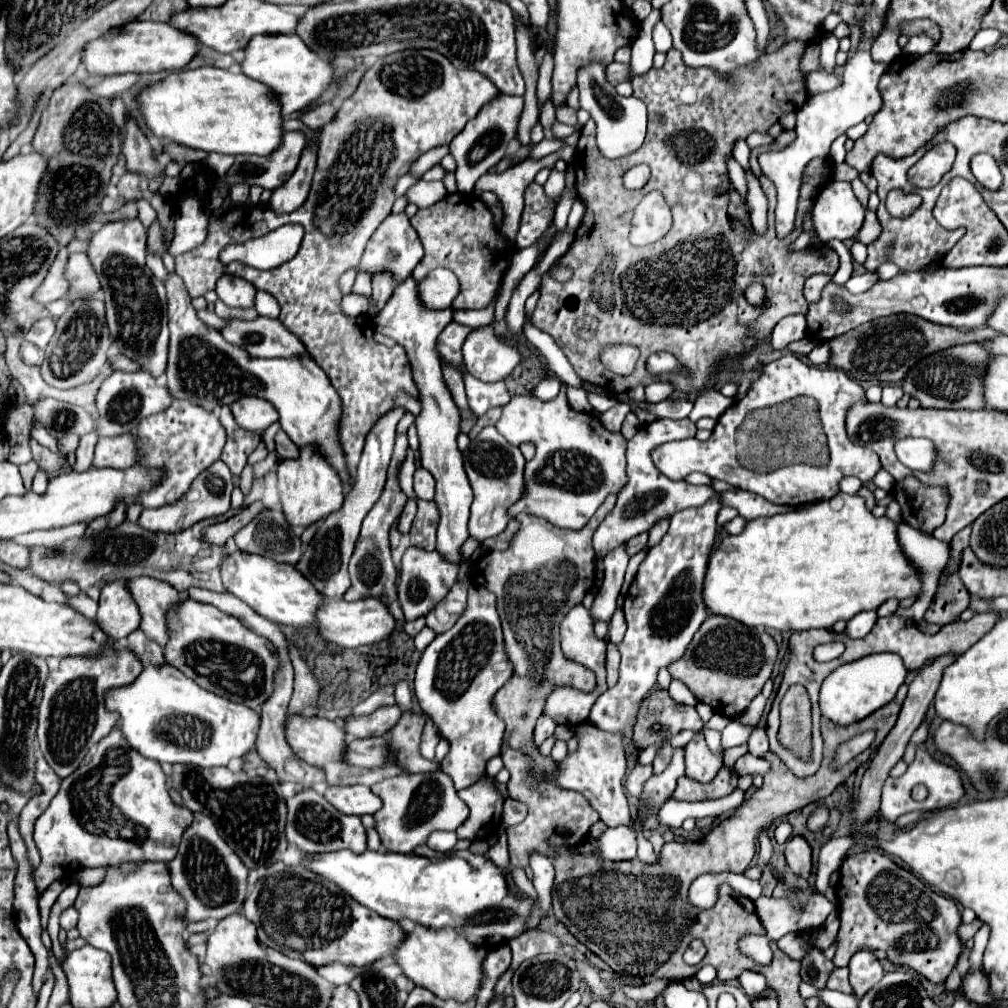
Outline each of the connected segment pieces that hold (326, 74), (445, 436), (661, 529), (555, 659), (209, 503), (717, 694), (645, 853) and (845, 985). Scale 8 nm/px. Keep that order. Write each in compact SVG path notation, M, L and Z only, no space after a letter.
M262 34L252 36L244 48L242 74L252 80L258 80L270 88L274 98L280 104L282 116L298 112L310 106L322 96L326 86L332 82L332 66L326 58L310 52L306 44L296 34Z
M406 278L406 282L398 284L394 288L392 298L388 300L386 308L374 318L376 330L394 338L408 354L412 374L414 374L414 384L418 390L418 402L422 406L420 414L416 416L416 430L418 430L418 440L420 440L420 460L422 468L426 468L434 478L436 478L436 498L434 502L438 504L440 510L440 522L438 522L438 554L460 568L458 572L458 582L468 580L468 570L470 564L462 556L460 548L468 540L468 518L470 518L470 504L472 504L472 488L468 482L468 476L464 472L464 460L462 452L458 450L456 436L460 434L460 410L456 408L452 394L448 386L444 384L442 378L442 368L440 368L440 358L436 350L436 340L440 332L452 322L451 308L438 310L438 312L426 312L422 304L418 304L418 292L414 292L414 278Z
M662 518L660 522L656 522L654 524L654 528L650 530L650 540L648 540L648 548L652 548L652 546L656 546L660 540L662 540L662 536L666 534L666 530L668 530L668 524L670 524L670 518Z
M610 494L580 532L560 530L566 544L562 560L522 560L514 556L512 550L506 550L488 552L478 562L484 586L498 598L504 648L514 666L512 678L494 696L494 708L506 722L502 760L510 772L508 794L512 800L520 800L528 806L526 820L506 830L510 868L528 868L528 854L532 850L554 858L556 848L576 848L586 840L590 826L596 822L596 818L590 818L590 810L586 812L586 798L580 792L556 786L554 776L558 762L538 752L538 746L534 746L534 726L544 712L546 698L558 684L568 684L584 692L590 692L596 686L594 672L564 656L560 648L560 622L576 604L582 602L594 584L596 554L592 548L592 534L614 504L616 496Z
M216 460L210 468L198 474L190 490L182 496L182 500L176 500L174 504L162 506L162 508L144 508L138 524L142 528L150 528L154 532L180 532L182 528L190 528L190 524L196 524L204 518L220 516L230 508L230 492L232 492L232 474L226 468L222 460Z
M708 616L694 634L686 656L670 664L668 672L674 680L684 682L700 702L710 704L720 714L736 718L748 708L752 698L770 678L776 654L776 642L768 632L746 628L744 624L726 620L724 616Z
M638 830L638 832L636 832L636 840L638 840L638 858L640 858L644 864L656 864L658 856L654 854L652 844L644 838L642 830Z
M834 968L828 976L826 988L840 990L844 994L852 994L852 988L850 988L850 982L848 982L848 968Z

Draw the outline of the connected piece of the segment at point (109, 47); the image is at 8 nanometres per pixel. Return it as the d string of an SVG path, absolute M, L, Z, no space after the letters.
M132 20L124 26L110 28L100 38L90 40L82 48L82 64L88 74L110 76L110 74L144 74L144 72L160 72L160 70L180 70L184 68L198 52L198 40L194 36L186 36L178 32L166 22L148 22L148 20Z

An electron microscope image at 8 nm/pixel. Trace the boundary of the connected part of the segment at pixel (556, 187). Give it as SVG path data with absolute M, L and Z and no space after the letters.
M552 170L552 172L550 172L550 178L548 178L546 184L544 184L544 190L546 190L546 194L548 194L550 198L556 198L558 194L562 194L564 186L566 186L566 182L564 182L564 172Z

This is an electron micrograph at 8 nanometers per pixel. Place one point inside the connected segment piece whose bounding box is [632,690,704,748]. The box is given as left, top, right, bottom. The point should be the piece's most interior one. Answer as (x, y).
(658, 707)

